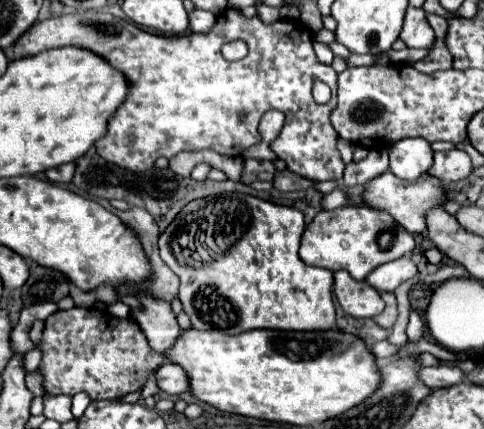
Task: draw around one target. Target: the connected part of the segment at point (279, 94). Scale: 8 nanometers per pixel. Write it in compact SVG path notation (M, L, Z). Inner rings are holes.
M228 8L218 16L214 28L208 34L182 34L182 36L158 36L136 28L132 22L112 16L110 12L100 10L78 10L72 14L48 18L36 22L16 46L12 46L12 58L34 56L42 50L78 46L98 54L104 62L124 74L128 80L128 94L120 108L110 116L106 134L94 144L100 156L116 166L128 168L132 172L146 172L154 162L164 156L172 158L178 152L186 150L204 150L210 148L218 154L240 156L246 148L258 144L260 132L258 122L264 112L276 108L284 112L286 122L280 136L270 144L272 152L286 162L290 172L296 172L302 178L322 182L322 180L340 180L344 172L344 162L336 148L336 130L330 124L330 112L336 106L336 72L332 66L324 66L316 60L312 50L312 34L298 20L278 20L274 24L264 24L258 16L244 18L238 10ZM244 40L250 48L248 56L238 62L228 62L220 48L226 42ZM318 76L332 88L332 100L326 104L316 104L312 98L312 78Z

